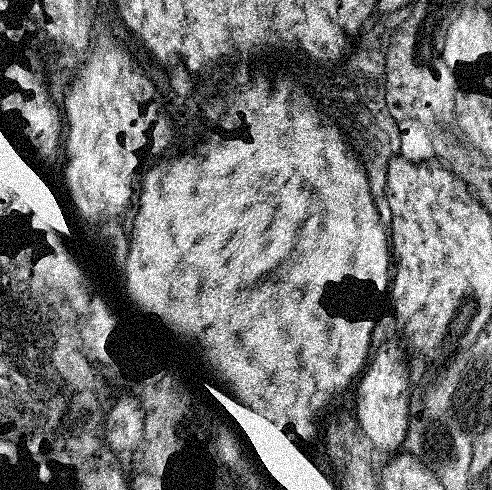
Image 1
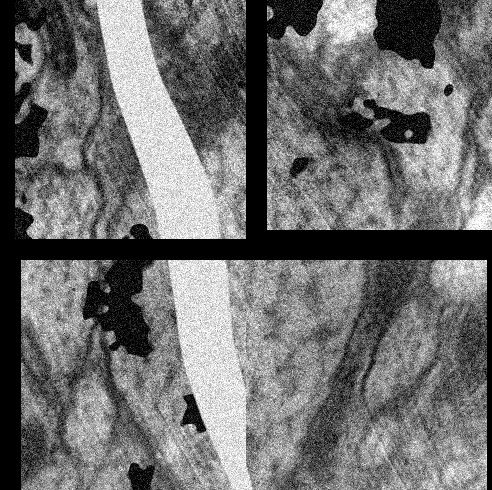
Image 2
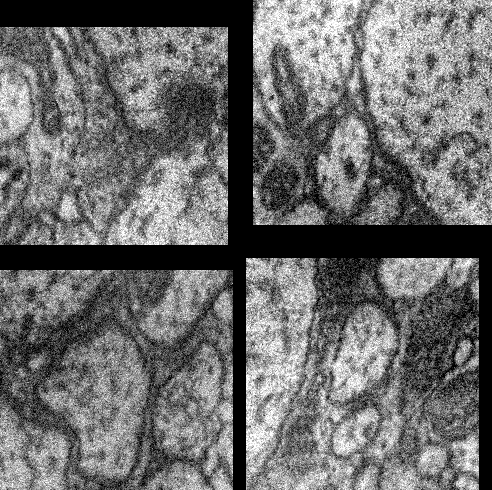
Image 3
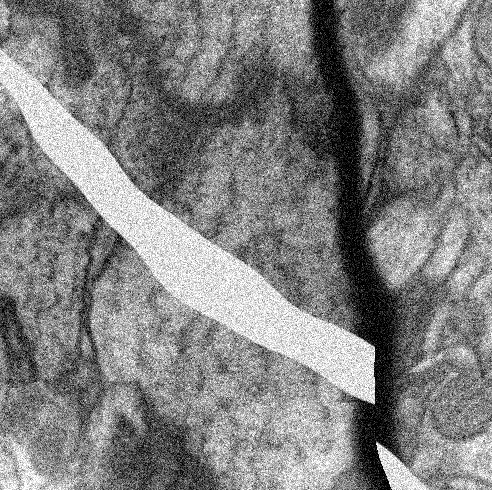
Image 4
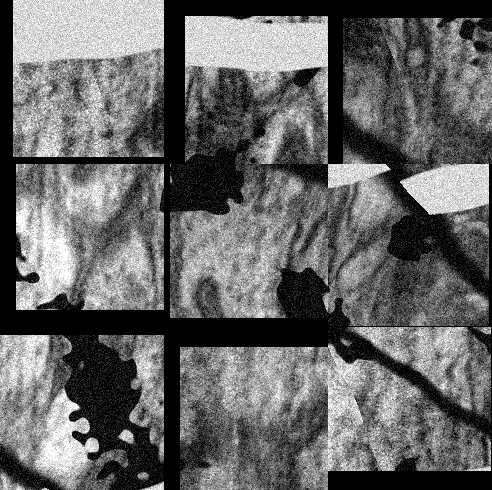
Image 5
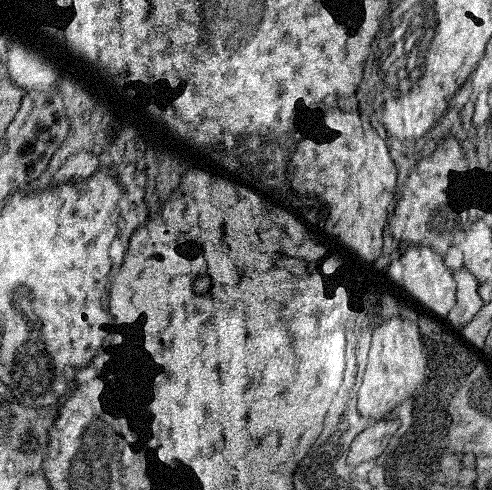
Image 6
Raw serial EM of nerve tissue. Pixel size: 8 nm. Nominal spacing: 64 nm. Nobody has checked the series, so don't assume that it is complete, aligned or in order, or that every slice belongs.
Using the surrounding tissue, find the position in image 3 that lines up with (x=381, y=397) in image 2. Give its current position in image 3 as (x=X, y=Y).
(x=351, y=383)

